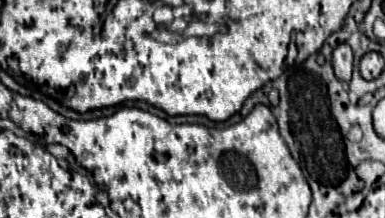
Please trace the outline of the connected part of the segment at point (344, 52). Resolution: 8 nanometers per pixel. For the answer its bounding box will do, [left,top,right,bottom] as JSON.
[332,43,352,81]

